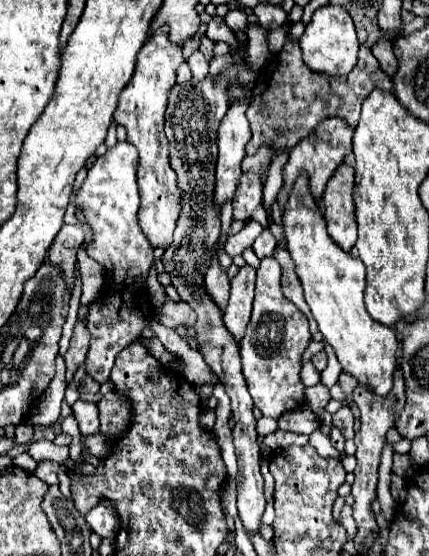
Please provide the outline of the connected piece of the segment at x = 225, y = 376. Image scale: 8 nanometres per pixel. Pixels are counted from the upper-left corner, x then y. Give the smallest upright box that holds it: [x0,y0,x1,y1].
[163,32,265,532]

